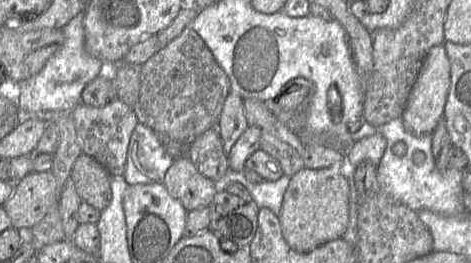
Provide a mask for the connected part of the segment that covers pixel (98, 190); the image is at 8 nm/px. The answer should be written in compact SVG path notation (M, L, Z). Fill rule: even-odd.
M81 154L73 164L70 178L82 202L98 211L104 210L111 200L111 180L108 170L94 158Z

